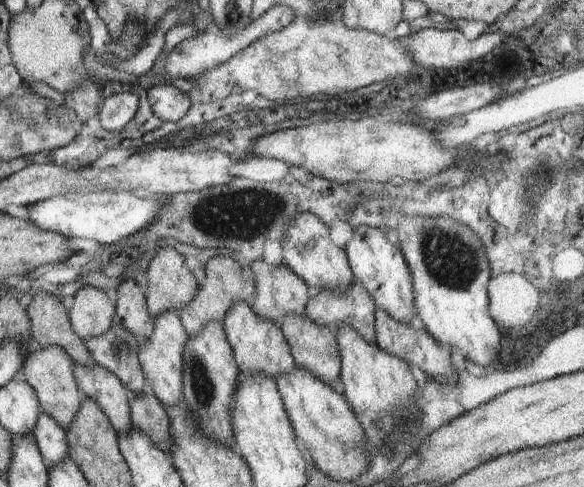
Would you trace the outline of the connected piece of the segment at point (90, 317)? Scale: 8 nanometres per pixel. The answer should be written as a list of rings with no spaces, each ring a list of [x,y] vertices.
[[[91,284],[81,285],[74,293],[74,304],[69,313],[73,332],[83,341],[87,340],[87,338],[103,336],[114,324],[115,307],[116,304],[113,304],[113,301],[103,290],[95,288]]]

